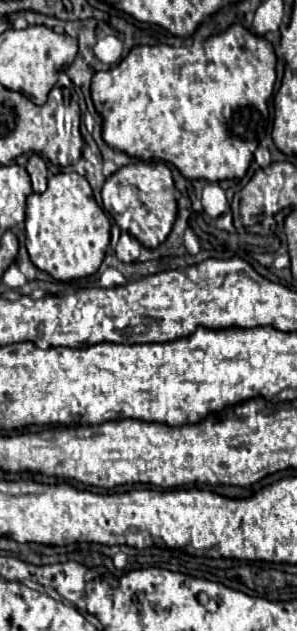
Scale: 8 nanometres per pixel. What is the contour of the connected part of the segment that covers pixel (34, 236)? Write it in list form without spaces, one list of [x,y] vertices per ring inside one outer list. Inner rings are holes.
[[[58,173],[48,179],[48,189],[44,193],[32,193],[26,201],[26,249],[32,263],[52,275],[58,281],[72,281],[80,277],[94,275],[102,265],[106,247],[110,243],[110,221],[106,213],[98,207],[88,181],[78,173]]]

